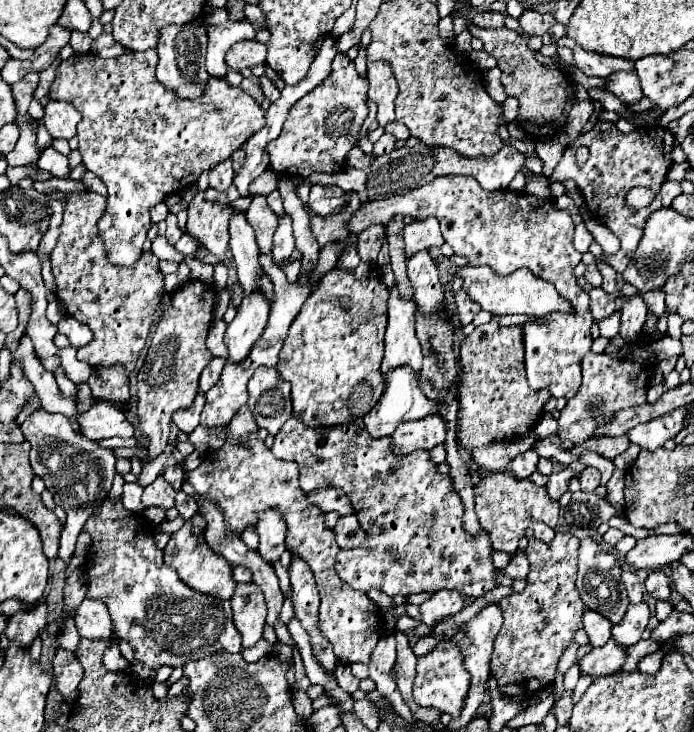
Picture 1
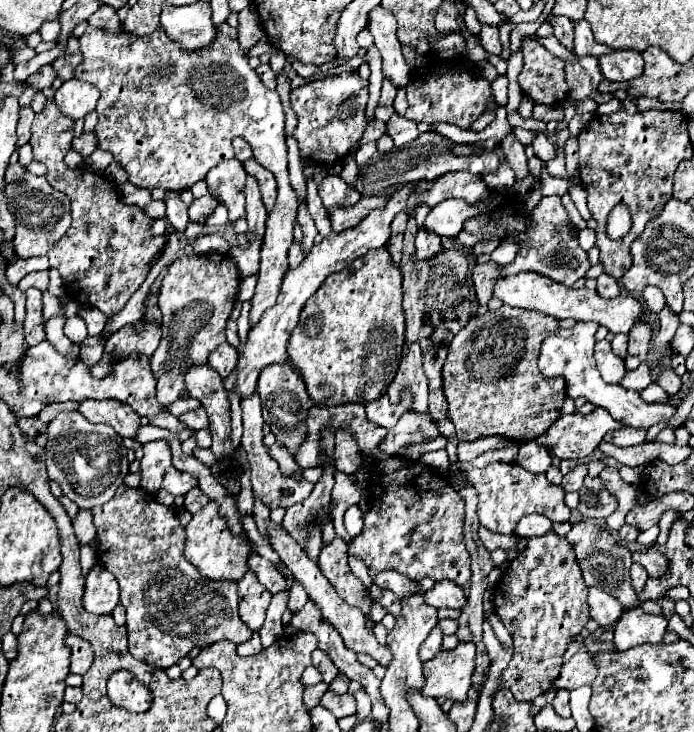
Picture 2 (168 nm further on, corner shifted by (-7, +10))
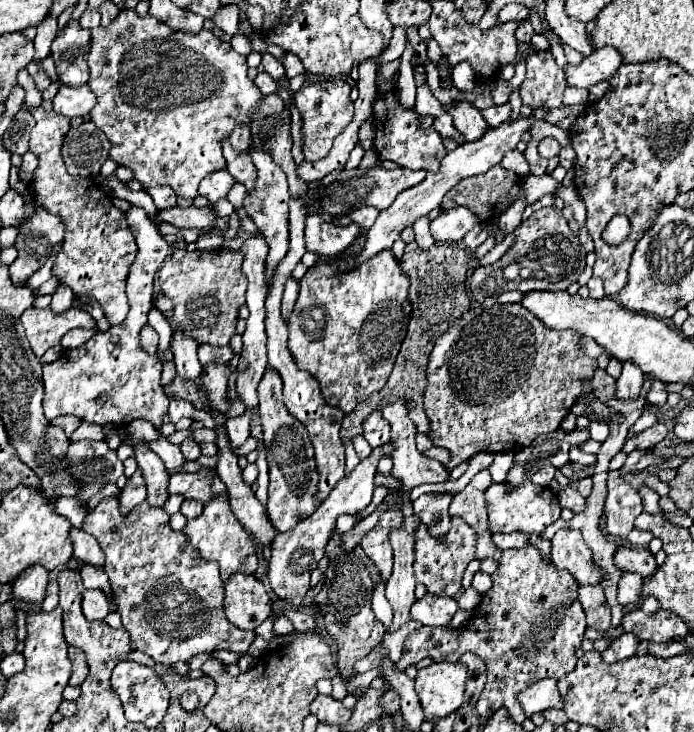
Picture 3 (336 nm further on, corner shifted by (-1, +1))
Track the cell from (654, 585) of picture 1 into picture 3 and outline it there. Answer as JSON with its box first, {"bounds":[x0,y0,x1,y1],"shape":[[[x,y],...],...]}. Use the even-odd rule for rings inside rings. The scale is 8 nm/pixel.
{"bounds":[614,546,656,576],"shape":[[[618,546],[614,552],[614,564],[622,572],[638,572],[642,576],[650,576],[656,572],[654,554],[648,548]]]}

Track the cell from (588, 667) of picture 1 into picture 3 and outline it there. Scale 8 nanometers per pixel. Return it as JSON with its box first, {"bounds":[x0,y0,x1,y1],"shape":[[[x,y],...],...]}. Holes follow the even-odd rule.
{"bounds":[518,678,562,716],"shape":[[[546,678],[532,684],[524,692],[520,692],[518,702],[524,714],[532,716],[534,712],[544,712],[548,708],[562,708],[562,696],[558,694],[556,686],[558,686],[558,680]]]}

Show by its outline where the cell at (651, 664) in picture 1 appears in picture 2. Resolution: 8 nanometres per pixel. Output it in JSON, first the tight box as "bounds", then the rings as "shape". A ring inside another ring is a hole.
{"bounds":[614,607,666,651],"shape":[[[642,607],[628,609],[620,617],[620,621],[614,627],[614,645],[620,651],[638,647],[638,645],[660,645],[662,637],[666,633],[666,617],[646,613]]]}

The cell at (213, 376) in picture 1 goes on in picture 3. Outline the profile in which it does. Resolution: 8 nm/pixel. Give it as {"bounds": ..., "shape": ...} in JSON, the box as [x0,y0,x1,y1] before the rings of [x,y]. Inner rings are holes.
{"bounds":[198,344,234,364],"shape":[[[200,344],[198,346],[198,360],[200,364],[206,362],[228,362],[234,356],[230,346],[208,346],[208,344]]]}

